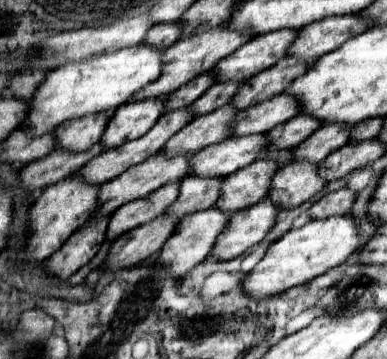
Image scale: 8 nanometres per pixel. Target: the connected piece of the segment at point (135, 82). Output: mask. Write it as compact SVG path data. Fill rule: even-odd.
M136 44L130 48L120 48L112 54L102 54L86 58L80 62L68 62L52 72L40 84L34 100L30 102L30 114L24 126L34 128L36 134L46 134L60 122L68 118L80 118L84 114L114 110L140 92L144 86L156 82L164 68L164 50L152 44Z

